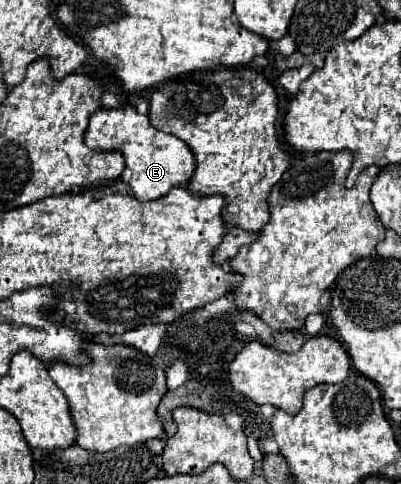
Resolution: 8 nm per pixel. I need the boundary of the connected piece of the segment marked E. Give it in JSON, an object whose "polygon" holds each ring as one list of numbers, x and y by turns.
{"polygon":[[120,105,112,109,98,109,90,115,88,129,84,133,84,143,90,149,118,151,126,159,126,167,132,169,130,187,138,201,152,201,166,195,172,187,186,185,194,173,194,155,188,145,174,135,154,129,148,115,136,113,132,105]]}

